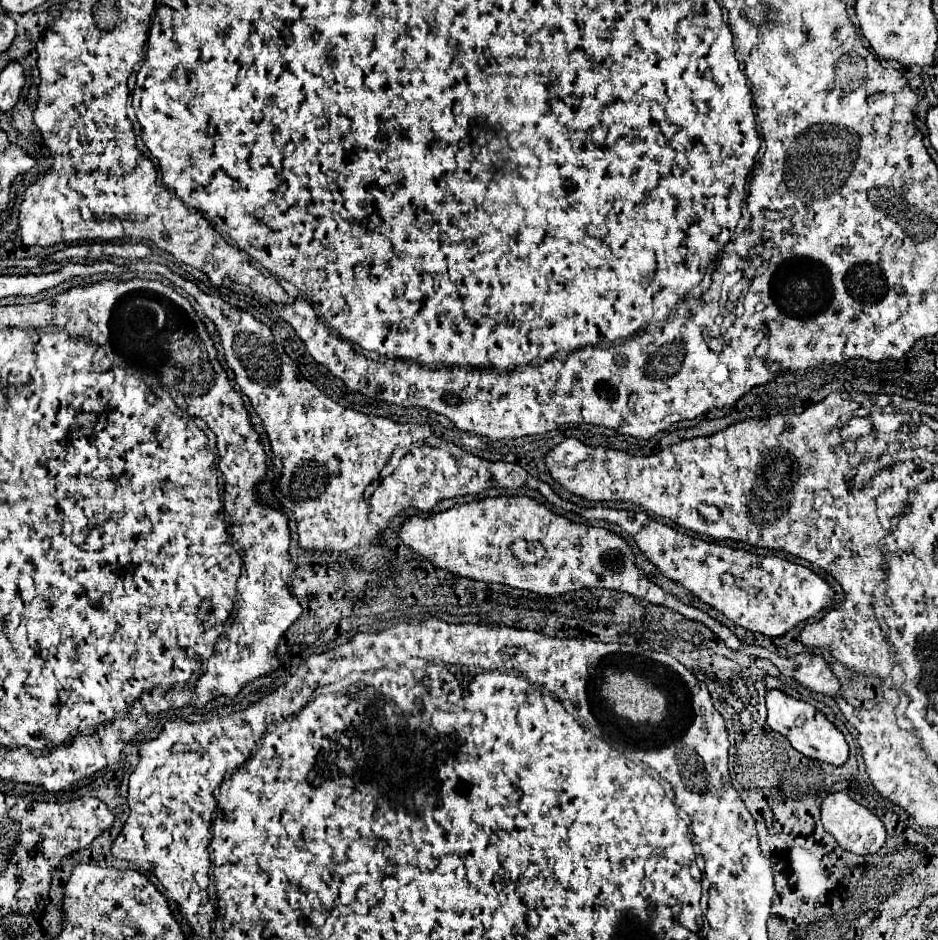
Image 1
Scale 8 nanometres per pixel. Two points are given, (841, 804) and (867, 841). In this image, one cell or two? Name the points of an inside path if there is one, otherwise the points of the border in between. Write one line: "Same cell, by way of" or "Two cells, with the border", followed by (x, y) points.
Same cell, by way of (865, 836)

